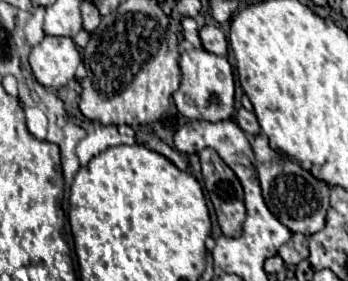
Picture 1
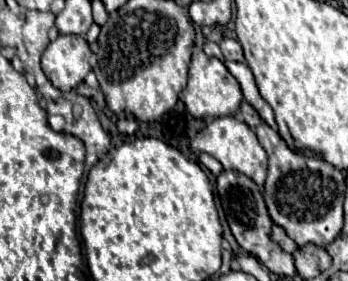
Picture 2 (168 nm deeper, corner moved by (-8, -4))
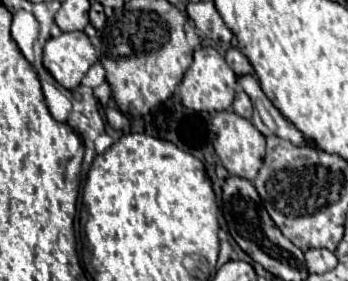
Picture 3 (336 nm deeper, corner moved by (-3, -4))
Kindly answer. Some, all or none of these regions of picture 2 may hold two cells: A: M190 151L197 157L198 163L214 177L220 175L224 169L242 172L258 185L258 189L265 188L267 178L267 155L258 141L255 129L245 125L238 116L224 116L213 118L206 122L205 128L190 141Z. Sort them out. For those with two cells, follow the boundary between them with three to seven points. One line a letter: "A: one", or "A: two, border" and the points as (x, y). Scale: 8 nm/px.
A: two, border (197, 157), (203, 151), (206, 151), (224, 168)

